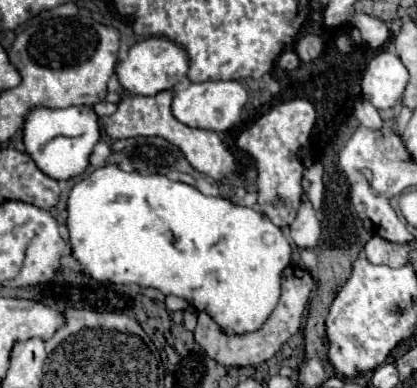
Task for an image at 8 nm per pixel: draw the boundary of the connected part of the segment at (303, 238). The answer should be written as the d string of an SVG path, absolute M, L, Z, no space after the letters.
M303 183L303 203L297 211L295 221L291 223L291 239L295 241L297 247L313 249L319 241L321 227L319 227L319 221L317 221L315 209L313 209L309 197L307 197L307 189L309 189L309 185Z

